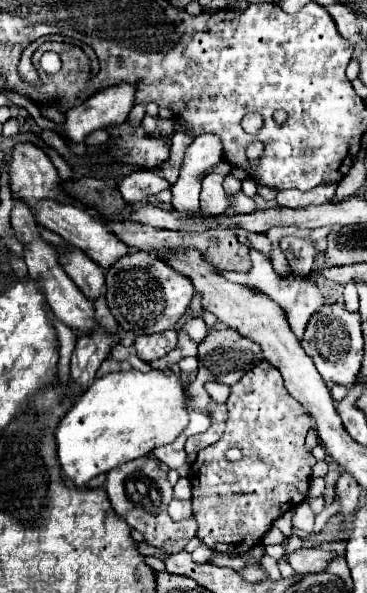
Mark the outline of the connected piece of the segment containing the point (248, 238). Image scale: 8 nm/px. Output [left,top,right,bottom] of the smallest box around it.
[235,228,271,256]

